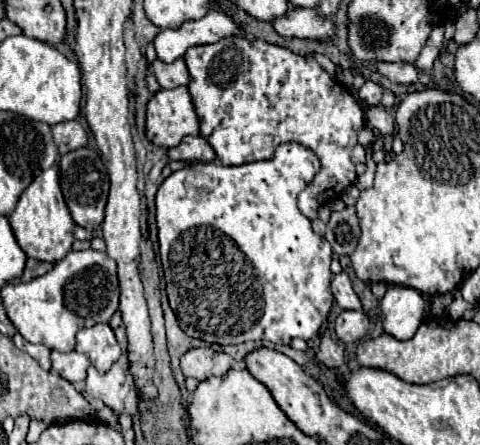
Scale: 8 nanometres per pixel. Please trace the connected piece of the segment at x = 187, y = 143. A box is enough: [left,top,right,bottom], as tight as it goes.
[166,135,216,161]

